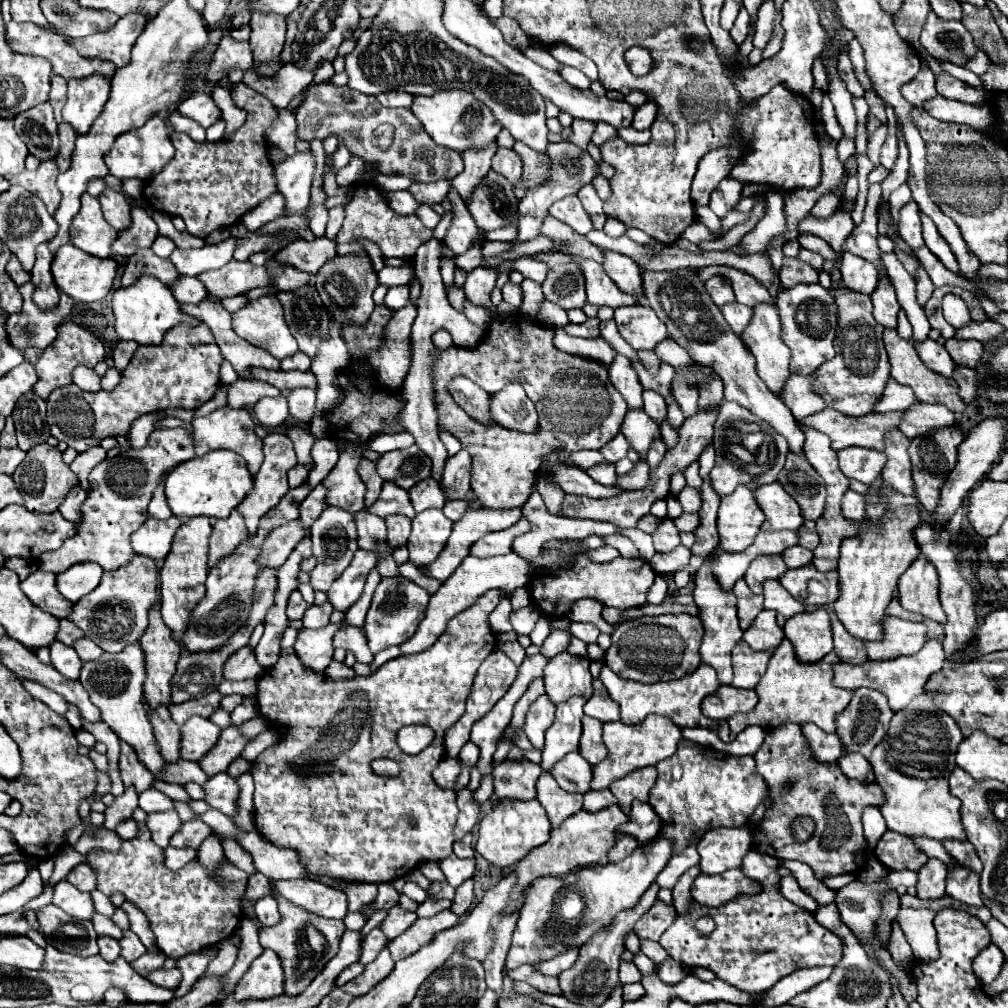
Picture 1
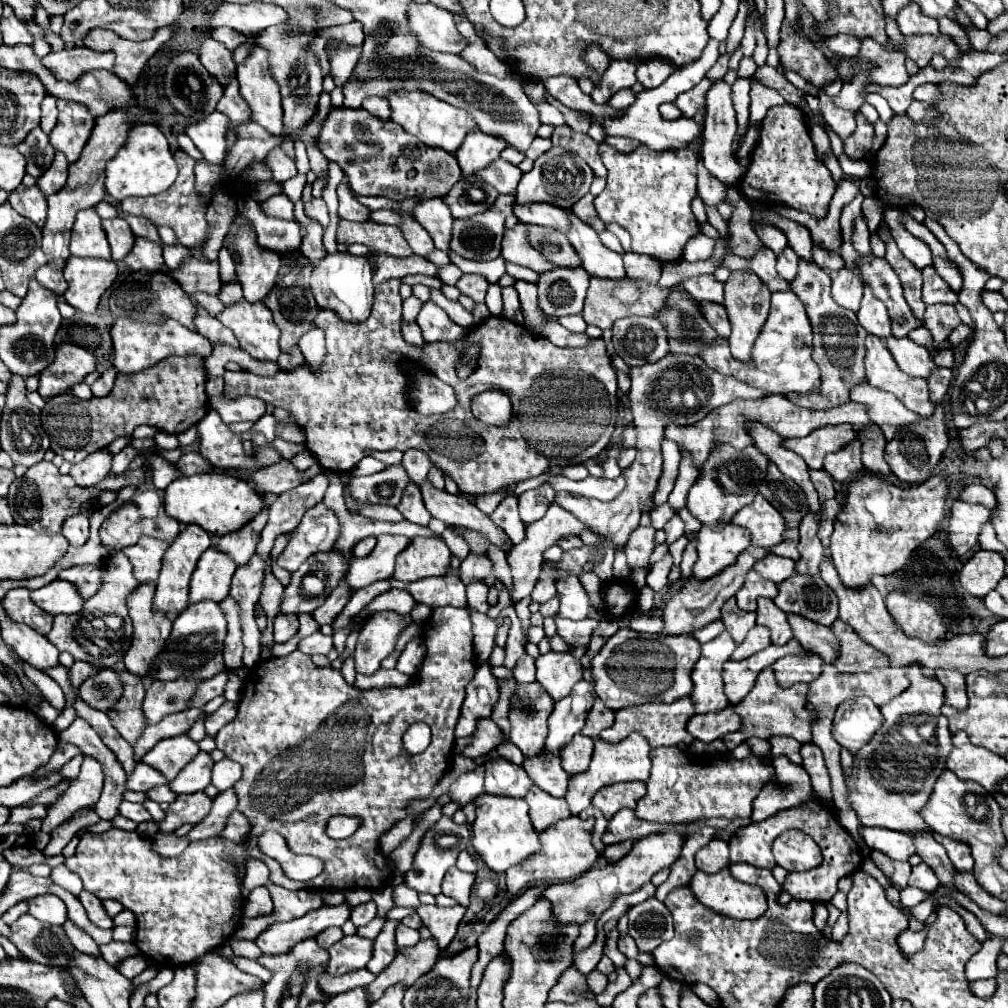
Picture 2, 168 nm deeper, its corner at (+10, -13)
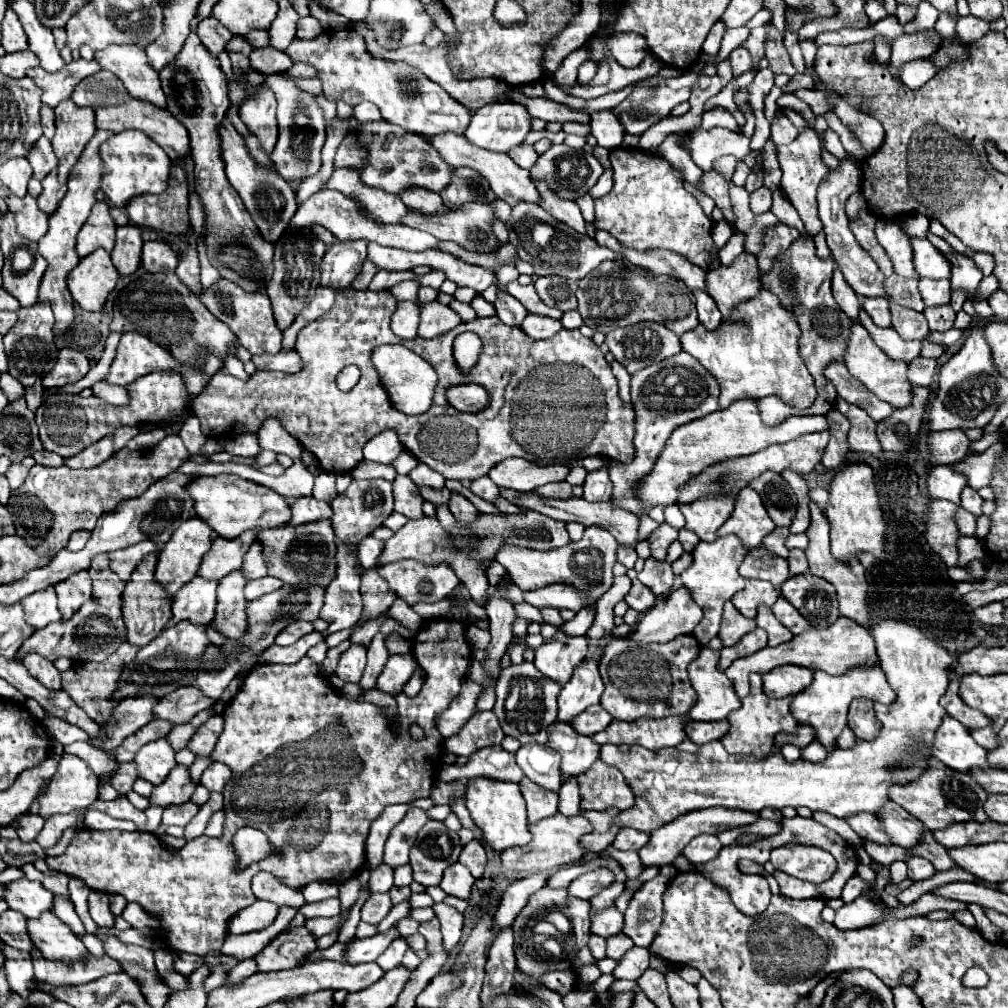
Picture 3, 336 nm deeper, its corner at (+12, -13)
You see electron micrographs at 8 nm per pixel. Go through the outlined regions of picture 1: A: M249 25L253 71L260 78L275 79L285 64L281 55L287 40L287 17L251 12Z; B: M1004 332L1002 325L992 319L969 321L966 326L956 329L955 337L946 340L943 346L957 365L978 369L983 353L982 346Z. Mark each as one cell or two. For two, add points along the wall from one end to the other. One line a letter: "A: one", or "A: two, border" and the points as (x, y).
A: one
B: two, border (954, 337), (974, 338), (982, 345)

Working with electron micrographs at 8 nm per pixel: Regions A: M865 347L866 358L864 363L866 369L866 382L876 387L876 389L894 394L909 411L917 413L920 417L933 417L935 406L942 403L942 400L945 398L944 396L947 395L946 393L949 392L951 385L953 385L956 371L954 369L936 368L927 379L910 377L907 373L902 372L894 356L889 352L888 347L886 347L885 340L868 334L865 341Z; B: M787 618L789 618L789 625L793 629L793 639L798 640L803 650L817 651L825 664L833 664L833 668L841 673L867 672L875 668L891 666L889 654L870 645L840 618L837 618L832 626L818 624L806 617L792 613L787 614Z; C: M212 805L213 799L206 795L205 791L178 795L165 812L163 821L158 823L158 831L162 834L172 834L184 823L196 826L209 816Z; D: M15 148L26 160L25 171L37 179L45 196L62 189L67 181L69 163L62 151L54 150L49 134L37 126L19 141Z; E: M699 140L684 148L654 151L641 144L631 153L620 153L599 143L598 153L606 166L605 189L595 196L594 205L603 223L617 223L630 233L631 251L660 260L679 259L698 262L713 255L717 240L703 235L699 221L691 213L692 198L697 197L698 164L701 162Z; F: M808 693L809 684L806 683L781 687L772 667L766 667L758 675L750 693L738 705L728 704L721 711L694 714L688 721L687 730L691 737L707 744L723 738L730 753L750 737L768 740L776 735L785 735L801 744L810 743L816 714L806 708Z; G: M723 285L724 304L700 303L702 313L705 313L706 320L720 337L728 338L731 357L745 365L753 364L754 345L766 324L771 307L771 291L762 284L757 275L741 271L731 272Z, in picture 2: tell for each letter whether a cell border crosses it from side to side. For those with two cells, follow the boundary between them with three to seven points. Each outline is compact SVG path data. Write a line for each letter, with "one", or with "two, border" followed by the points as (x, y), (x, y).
A: two, border (926, 379), (929, 399), (935, 405)
B: two, border (831, 626), (839, 641), (839, 656), (832, 663)
C: one
D: two, border (55, 150), (47, 169), (37, 179)
E: two, border (700, 232), (695, 234), (685, 244), (681, 258)
F: two, border (735, 706), (734, 709), (741, 718), (740, 725), (735, 731), (727, 732), (722, 737)
G: two, border (723, 304), (730, 324), (729, 338)

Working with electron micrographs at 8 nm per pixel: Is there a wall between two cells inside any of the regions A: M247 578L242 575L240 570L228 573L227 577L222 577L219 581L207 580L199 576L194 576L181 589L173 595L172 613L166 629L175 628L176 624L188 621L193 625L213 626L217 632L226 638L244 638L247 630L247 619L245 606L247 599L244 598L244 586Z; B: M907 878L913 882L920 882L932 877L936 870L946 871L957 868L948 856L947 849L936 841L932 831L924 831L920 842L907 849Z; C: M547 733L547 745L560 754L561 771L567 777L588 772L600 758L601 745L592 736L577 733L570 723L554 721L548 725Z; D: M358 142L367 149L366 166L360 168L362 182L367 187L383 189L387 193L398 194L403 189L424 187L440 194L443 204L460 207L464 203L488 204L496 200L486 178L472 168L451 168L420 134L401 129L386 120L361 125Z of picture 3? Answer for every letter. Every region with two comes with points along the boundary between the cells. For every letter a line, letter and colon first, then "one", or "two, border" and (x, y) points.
A: two, border (217, 581), (216, 603), (210, 624)
B: two, border (908, 857), (921, 856), (937, 869)
C: one
D: two, border (452, 168), (449, 180), (439, 193)

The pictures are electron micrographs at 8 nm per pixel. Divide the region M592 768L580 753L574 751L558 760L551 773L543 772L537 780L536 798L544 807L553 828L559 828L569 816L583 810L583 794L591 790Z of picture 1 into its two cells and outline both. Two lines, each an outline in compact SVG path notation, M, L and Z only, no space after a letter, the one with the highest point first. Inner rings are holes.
M577 751L565 755L555 767L551 776L565 792L584 794L591 790L592 765Z
M543 772L537 780L536 798L544 807L553 828L559 828L569 816L583 810L583 794L565 792L549 772Z

